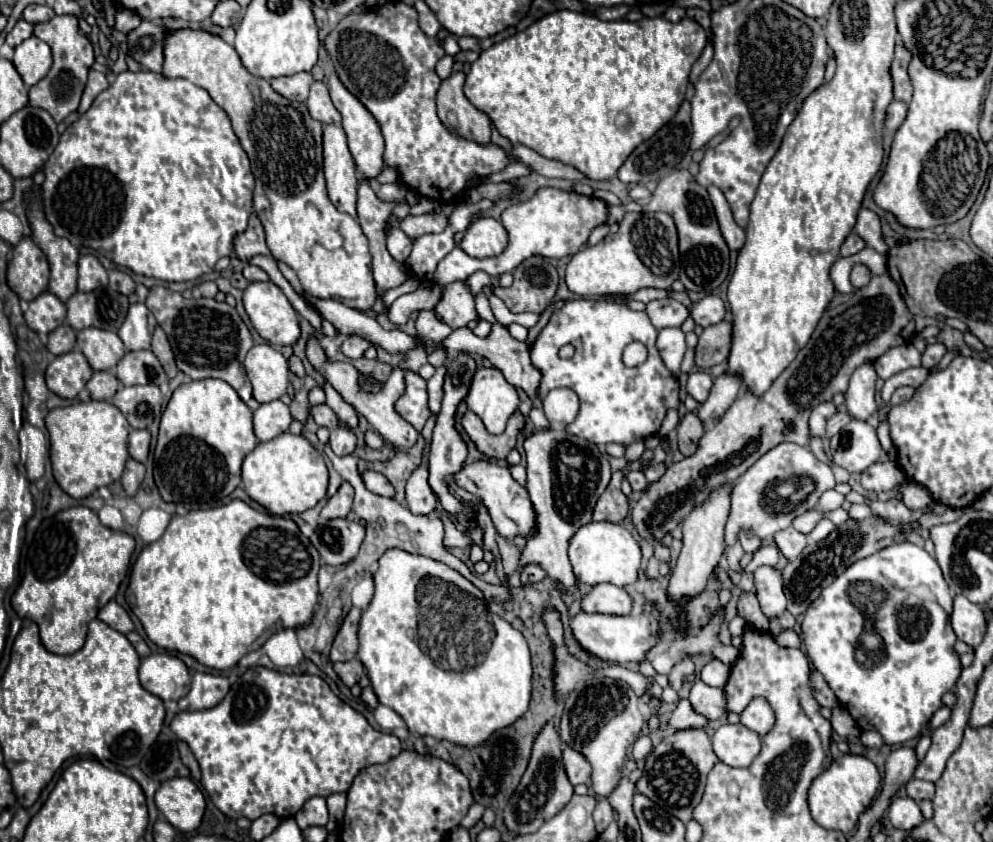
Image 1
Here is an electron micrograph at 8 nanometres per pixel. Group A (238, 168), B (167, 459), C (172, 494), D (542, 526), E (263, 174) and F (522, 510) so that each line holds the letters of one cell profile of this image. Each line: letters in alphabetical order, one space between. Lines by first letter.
A
B C
D
E
F

